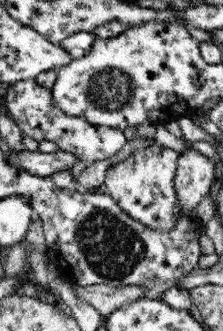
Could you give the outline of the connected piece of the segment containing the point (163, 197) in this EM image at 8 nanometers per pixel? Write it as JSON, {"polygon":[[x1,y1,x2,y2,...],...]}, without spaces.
{"polygon":[[159,143,138,150,130,158,107,166,105,179,102,181,106,186,106,192,123,211,136,220,158,229,172,228,175,218,184,213,177,206,173,189,173,176,179,156,179,151,166,148]]}

